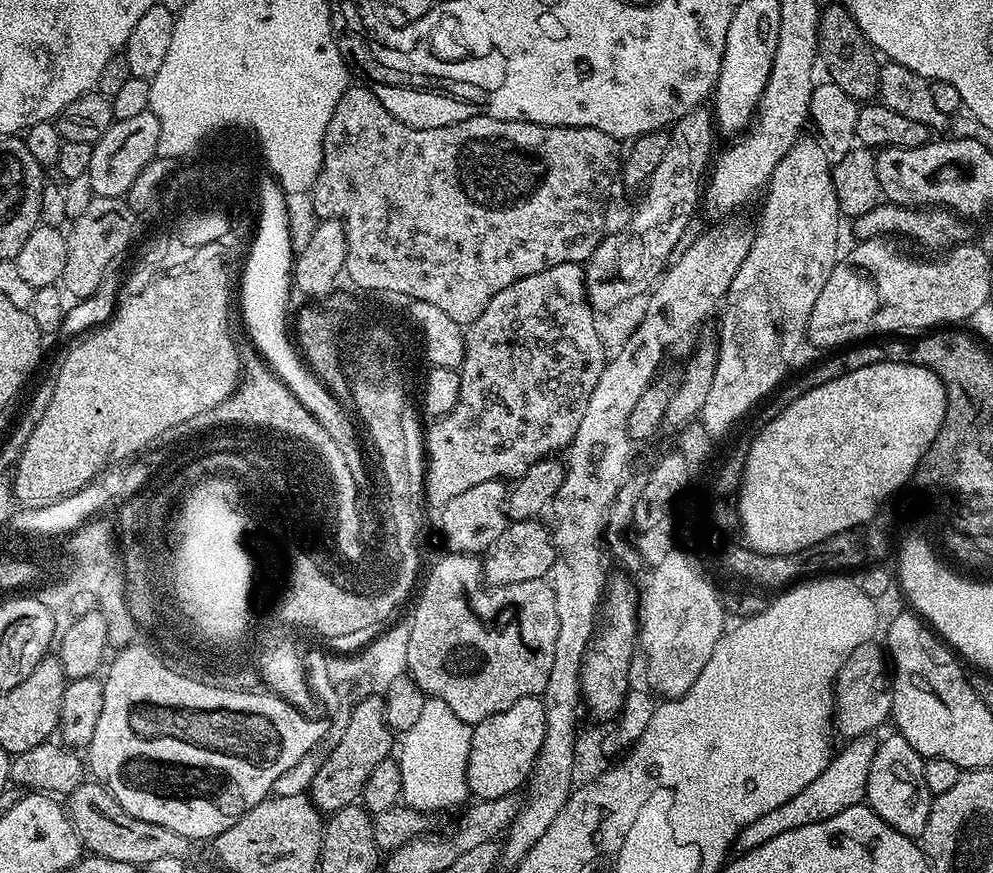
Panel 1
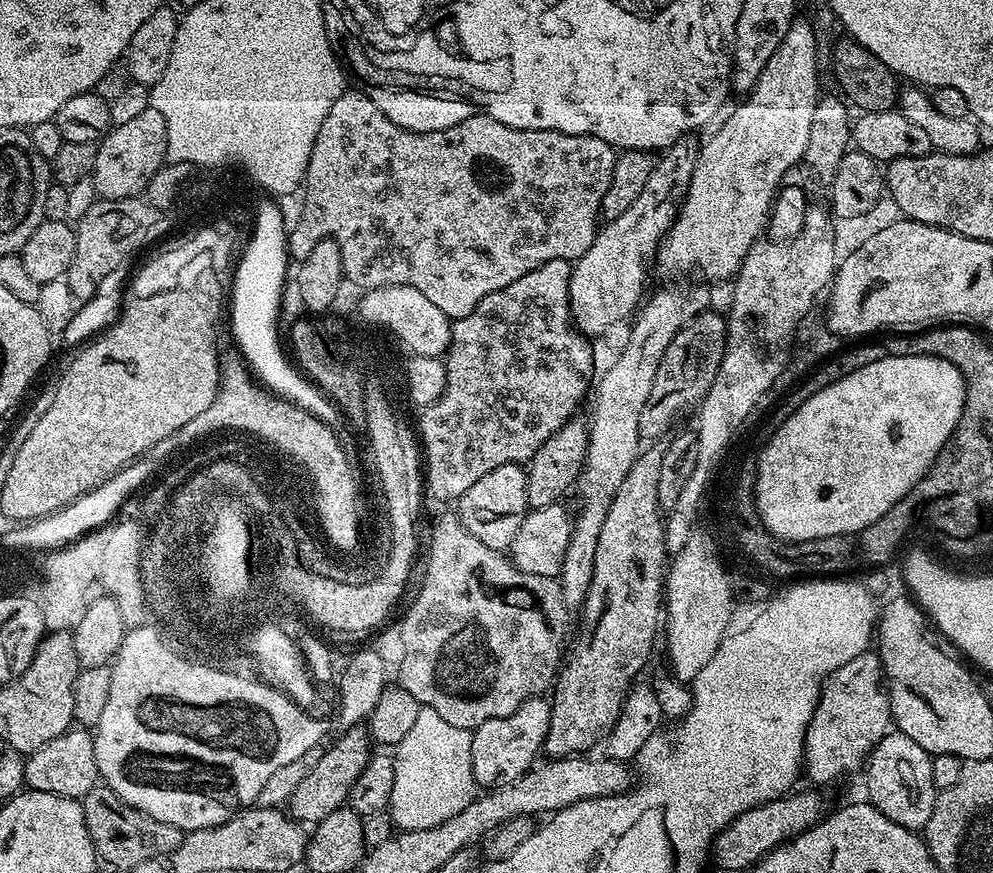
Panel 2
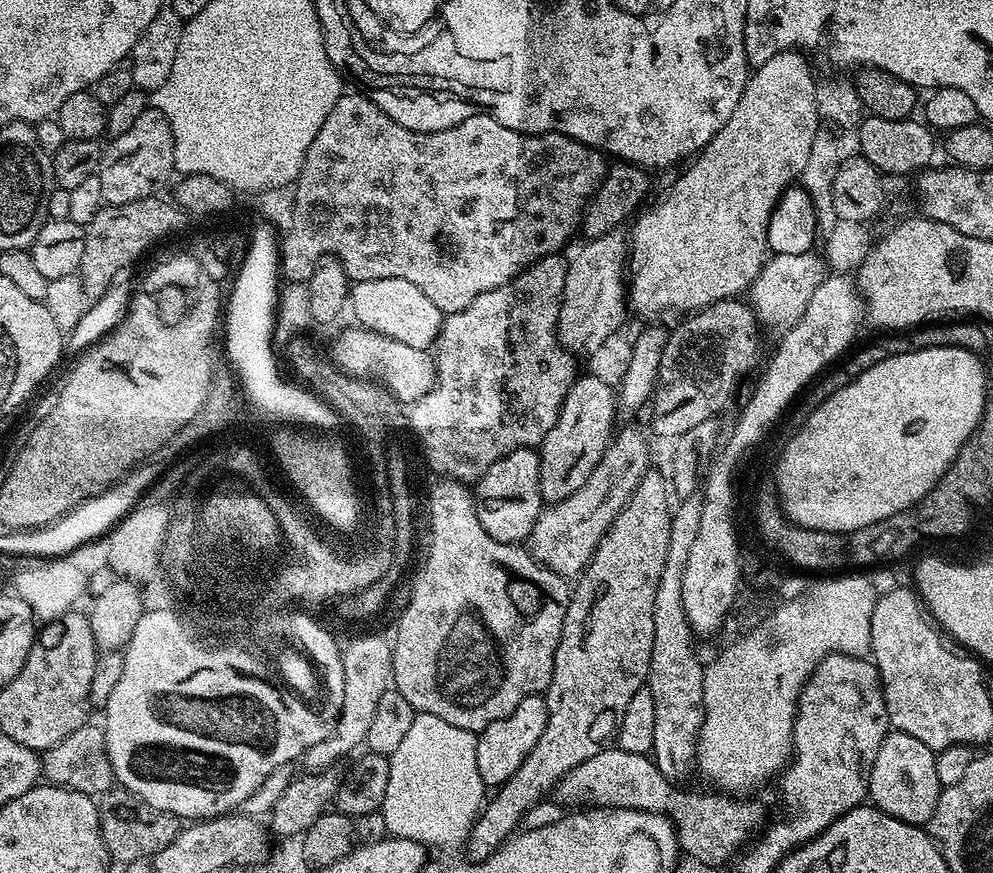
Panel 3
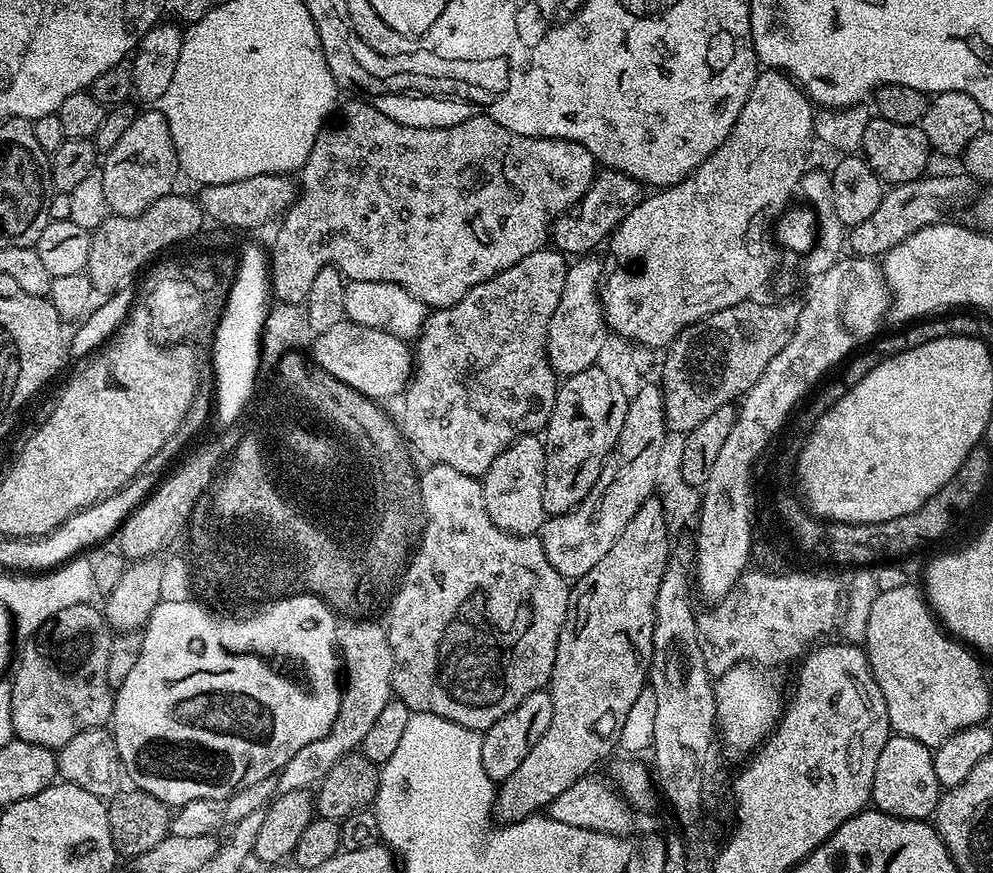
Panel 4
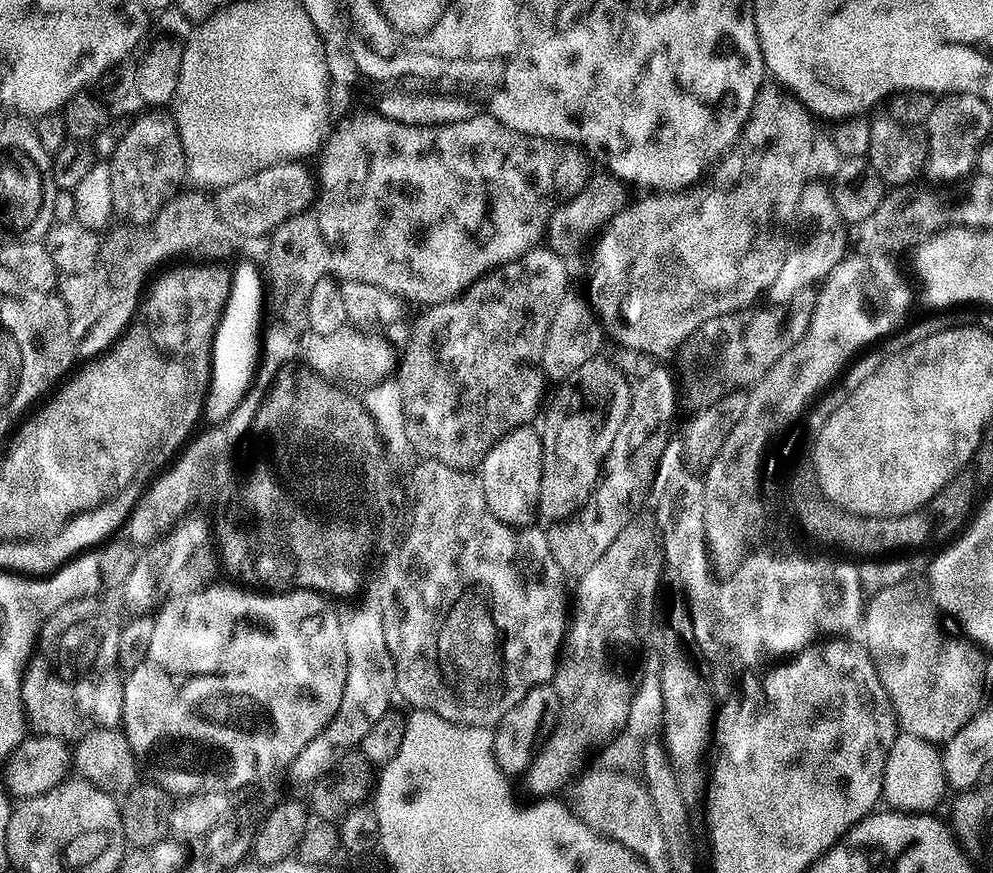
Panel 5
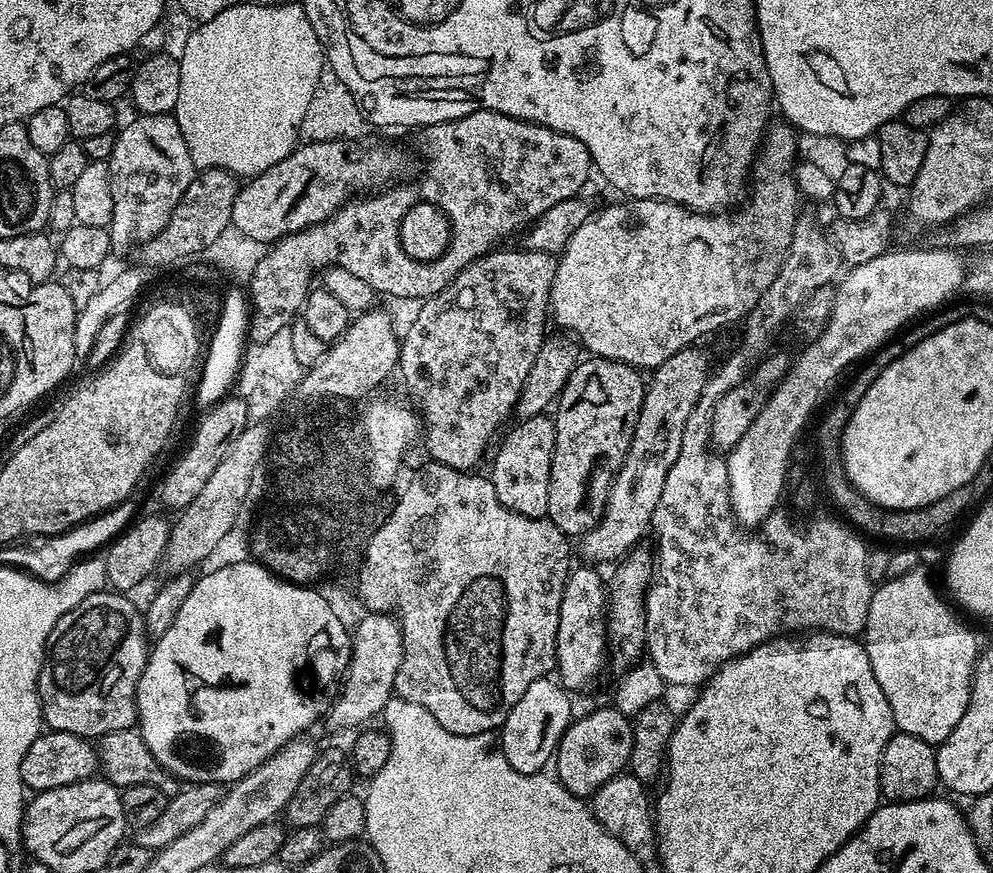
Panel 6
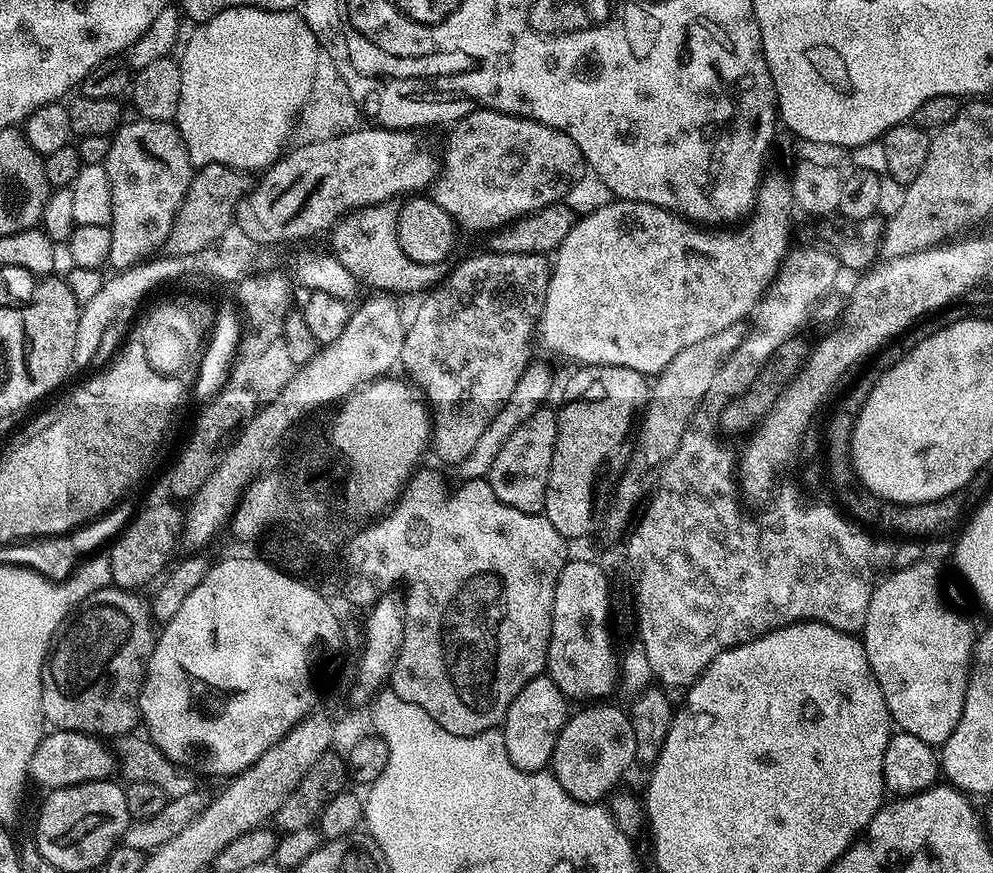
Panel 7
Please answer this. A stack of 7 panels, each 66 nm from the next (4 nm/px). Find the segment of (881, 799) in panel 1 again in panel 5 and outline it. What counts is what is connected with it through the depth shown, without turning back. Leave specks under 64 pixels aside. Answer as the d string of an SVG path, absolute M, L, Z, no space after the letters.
M897 734L884 763L883 803L898 812L932 812L939 806L944 792L946 793L946 781L941 749L931 740L914 738L914 734Z

